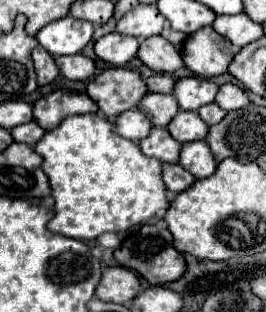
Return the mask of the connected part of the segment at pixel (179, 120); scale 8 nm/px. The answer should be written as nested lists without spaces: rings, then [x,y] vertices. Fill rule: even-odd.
[[[179,112],[167,126],[169,134],[177,142],[193,142],[193,140],[203,140],[207,134],[207,124],[199,118],[197,112]]]

